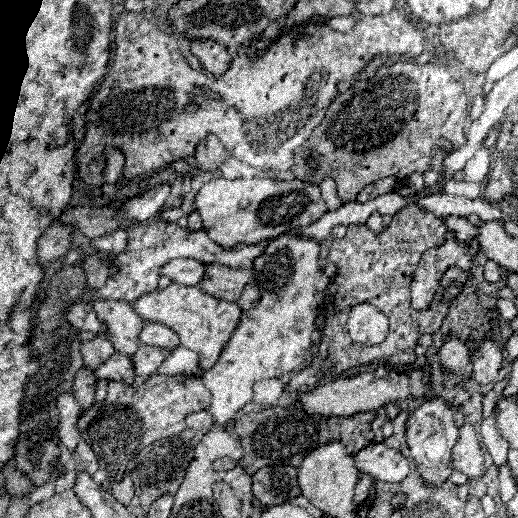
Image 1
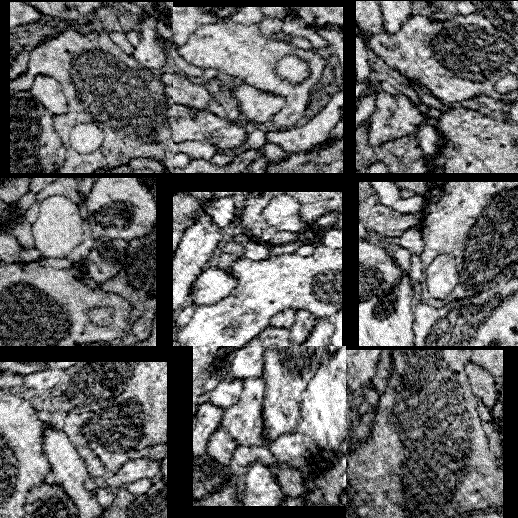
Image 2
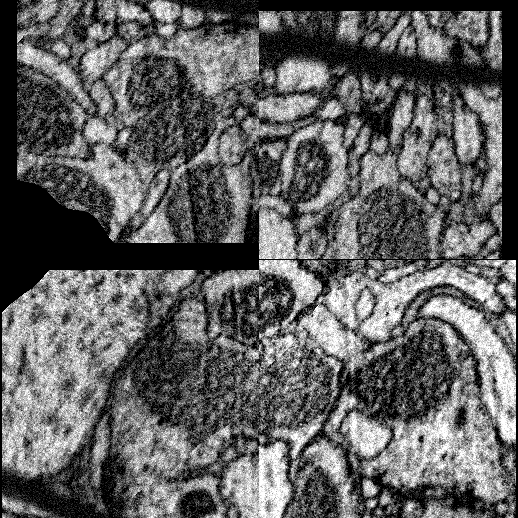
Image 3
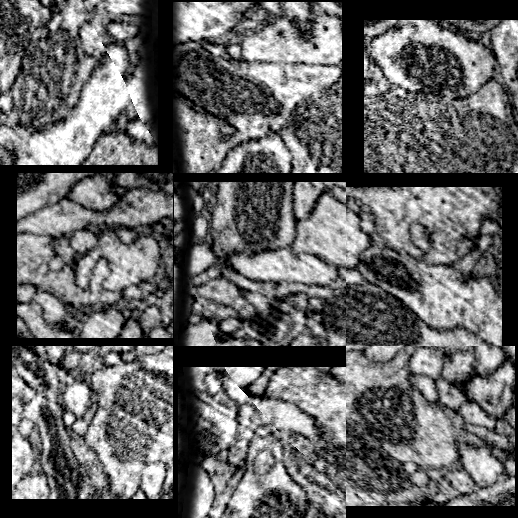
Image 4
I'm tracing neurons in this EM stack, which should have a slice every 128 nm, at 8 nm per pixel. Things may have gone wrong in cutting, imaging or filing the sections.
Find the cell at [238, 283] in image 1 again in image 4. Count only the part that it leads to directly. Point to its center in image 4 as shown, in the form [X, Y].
[291, 325]

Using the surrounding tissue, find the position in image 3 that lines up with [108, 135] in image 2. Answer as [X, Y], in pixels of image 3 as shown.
[356, 253]

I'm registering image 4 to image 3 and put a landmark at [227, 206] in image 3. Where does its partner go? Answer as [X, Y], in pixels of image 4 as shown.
[242, 508]

